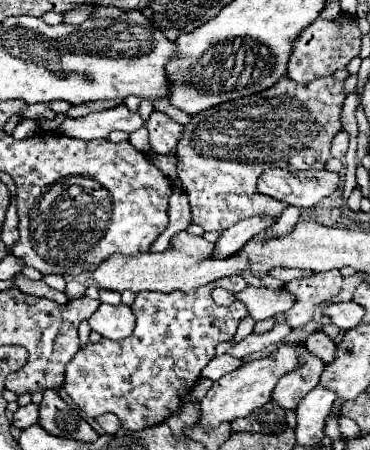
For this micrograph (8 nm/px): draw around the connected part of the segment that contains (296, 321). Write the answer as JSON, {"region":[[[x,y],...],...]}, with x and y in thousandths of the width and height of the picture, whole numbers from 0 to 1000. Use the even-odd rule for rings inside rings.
{"region":[[[841,602],[835,616],[776,624],[770,642],[797,656],[792,687],[770,696],[776,722],[797,731],[841,713],[862,682],[922,651],[922,624],[927,616],[916,602]]]}

